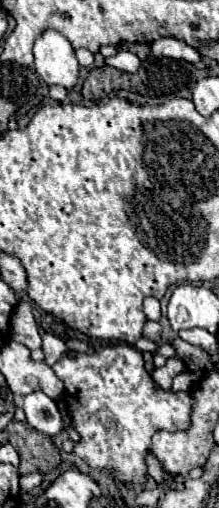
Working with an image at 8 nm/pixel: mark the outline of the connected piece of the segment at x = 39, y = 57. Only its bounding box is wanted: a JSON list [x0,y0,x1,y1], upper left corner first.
[33,30,79,90]

